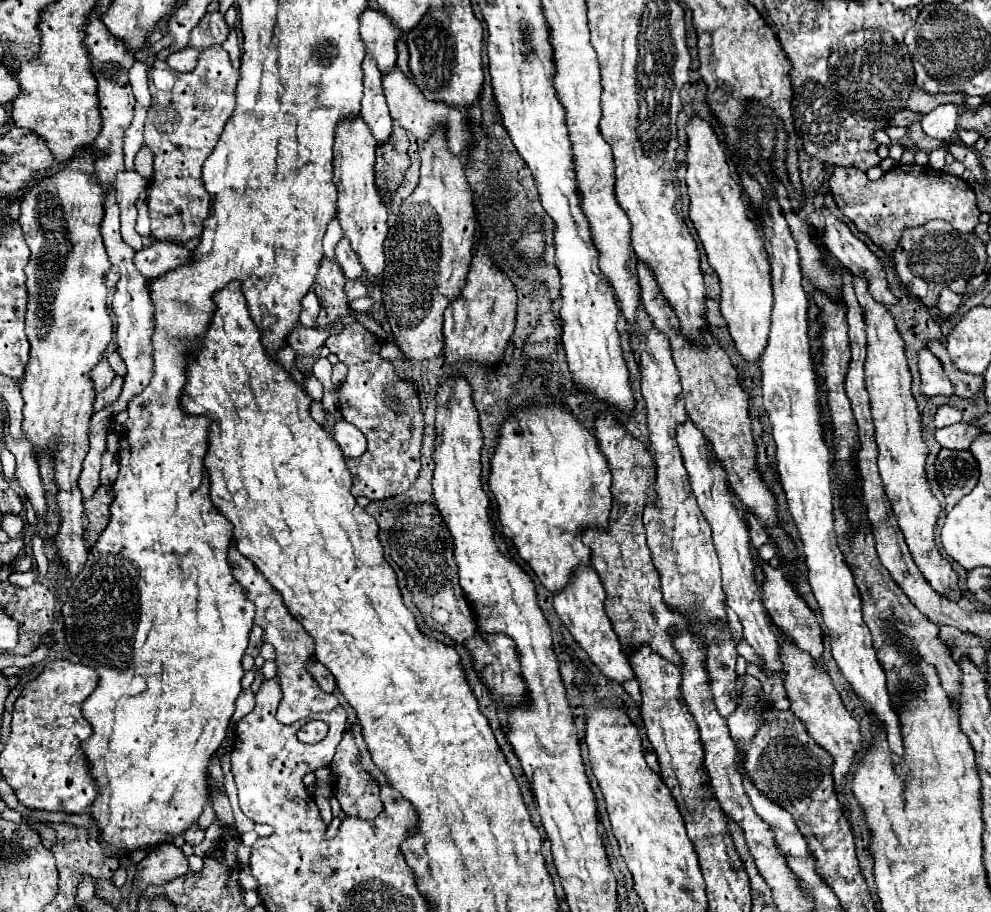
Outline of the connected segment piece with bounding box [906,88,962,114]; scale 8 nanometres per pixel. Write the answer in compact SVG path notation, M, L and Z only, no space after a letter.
M914 88L910 92L910 96L908 96L906 110L918 112L918 114L928 114L938 104L946 104L946 102L952 102L952 104L962 106L962 94L928 94L928 92L920 90L920 88Z

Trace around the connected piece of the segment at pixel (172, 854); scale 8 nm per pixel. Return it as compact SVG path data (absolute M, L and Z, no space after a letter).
M164 842L150 850L146 858L136 868L136 892L140 894L148 884L166 884L172 878L178 878L188 872L188 860L180 846Z

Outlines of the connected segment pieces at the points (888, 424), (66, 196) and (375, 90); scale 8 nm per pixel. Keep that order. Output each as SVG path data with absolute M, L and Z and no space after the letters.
M854 276L854 290L856 296L866 310L866 336L868 336L868 358L866 358L866 388L870 394L870 406L872 406L872 418L876 426L876 444L878 444L878 468L884 482L886 496L892 504L894 516L898 518L898 524L904 532L906 544L912 552L912 558L918 566L918 570L924 574L924 580L940 594L942 598L948 598L952 602L960 600L958 590L958 576L952 570L950 562L940 556L936 542L934 542L934 526L940 512L938 500L932 496L930 486L926 482L926 456L928 448L922 440L922 428L920 428L920 412L916 406L916 400L910 392L912 376L906 364L904 356L904 340L900 338L894 318L886 310L886 306L878 304L870 292L868 282L864 278Z
M80 150L80 154L76 154L76 158L72 158L72 162L68 162L68 166L62 166L56 174L44 178L42 182L34 184L22 198L22 206L20 206L20 226L26 238L26 244L30 248L30 262L26 266L26 288L28 288L28 310L26 310L26 336L30 342L30 360L26 364L26 374L24 374L24 386L22 386L22 396L24 396L24 422L22 422L22 430L24 436L28 438L28 442L34 448L34 456L36 460L40 456L48 456L52 460L54 466L54 482L58 486L58 492L54 496L54 502L58 506L58 514L60 518L68 518L72 514L72 498L80 498L80 490L76 486L76 478L80 476L80 466L84 460L84 454L88 452L88 426L90 426L90 418L92 418L92 404L96 398L94 392L94 384L92 384L92 376L90 370L104 358L106 346L112 340L112 322L108 316L108 288L104 284L104 278L110 270L110 262L106 256L106 248L102 244L102 236L100 236L100 202L104 202L104 194L100 194L100 186L96 186L96 176L92 174L92 152L88 150Z
M364 58L362 70L364 70L364 98L362 98L360 116L368 124L376 140L376 148L382 148L392 134L392 116L388 112L388 104L382 88L382 74L380 70L376 70L372 58Z

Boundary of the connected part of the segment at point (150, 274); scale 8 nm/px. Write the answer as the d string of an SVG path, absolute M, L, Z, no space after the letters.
M154 242L152 246L136 252L134 264L140 270L148 282L152 278L158 278L166 270L172 270L174 266L180 266L180 262L188 260L188 250L182 246L176 246L174 242Z

